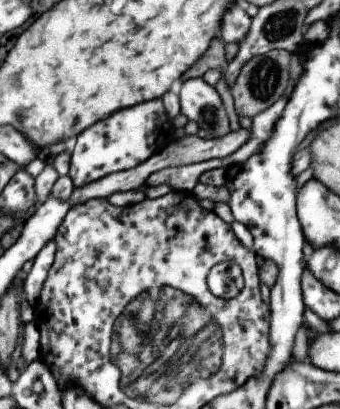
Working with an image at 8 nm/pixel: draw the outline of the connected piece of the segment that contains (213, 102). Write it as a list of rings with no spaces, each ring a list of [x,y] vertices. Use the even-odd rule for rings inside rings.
[[[202,78],[183,81],[178,93],[179,113],[206,131],[209,139],[218,139],[230,133],[228,118],[218,93]]]

